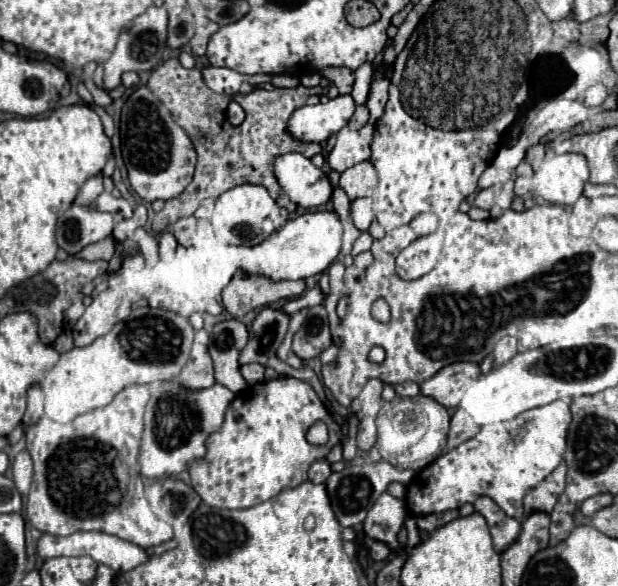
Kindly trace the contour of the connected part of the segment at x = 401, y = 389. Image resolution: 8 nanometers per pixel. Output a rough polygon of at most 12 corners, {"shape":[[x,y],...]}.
{"shape":[[412,383],[394,385],[394,391],[402,397],[416,397],[418,385]]}

